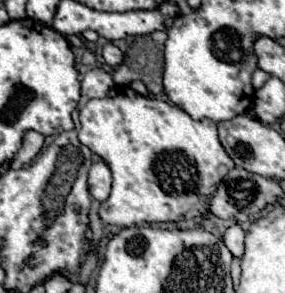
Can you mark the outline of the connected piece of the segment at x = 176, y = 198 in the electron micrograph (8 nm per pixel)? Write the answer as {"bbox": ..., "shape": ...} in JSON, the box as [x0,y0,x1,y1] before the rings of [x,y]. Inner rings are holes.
{"bbox":[79,85,235,227],"shape":[[[115,85],[105,99],[91,99],[81,109],[79,141],[101,157],[113,175],[113,189],[107,201],[101,203],[99,215],[109,225],[133,227],[139,223],[169,223],[191,221],[205,215],[209,199],[217,191],[217,183],[235,167],[227,151],[217,139],[217,123],[211,119],[195,121],[179,107],[155,97],[143,97],[131,87]]]}

